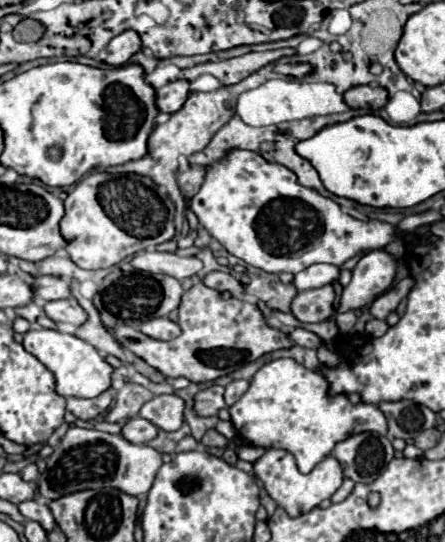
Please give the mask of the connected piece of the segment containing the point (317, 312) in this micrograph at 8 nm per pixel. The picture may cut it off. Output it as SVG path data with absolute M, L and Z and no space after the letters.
M325 285L319 289L309 289L297 293L295 301L291 303L293 315L301 323L321 323L335 317L335 289L333 285Z

